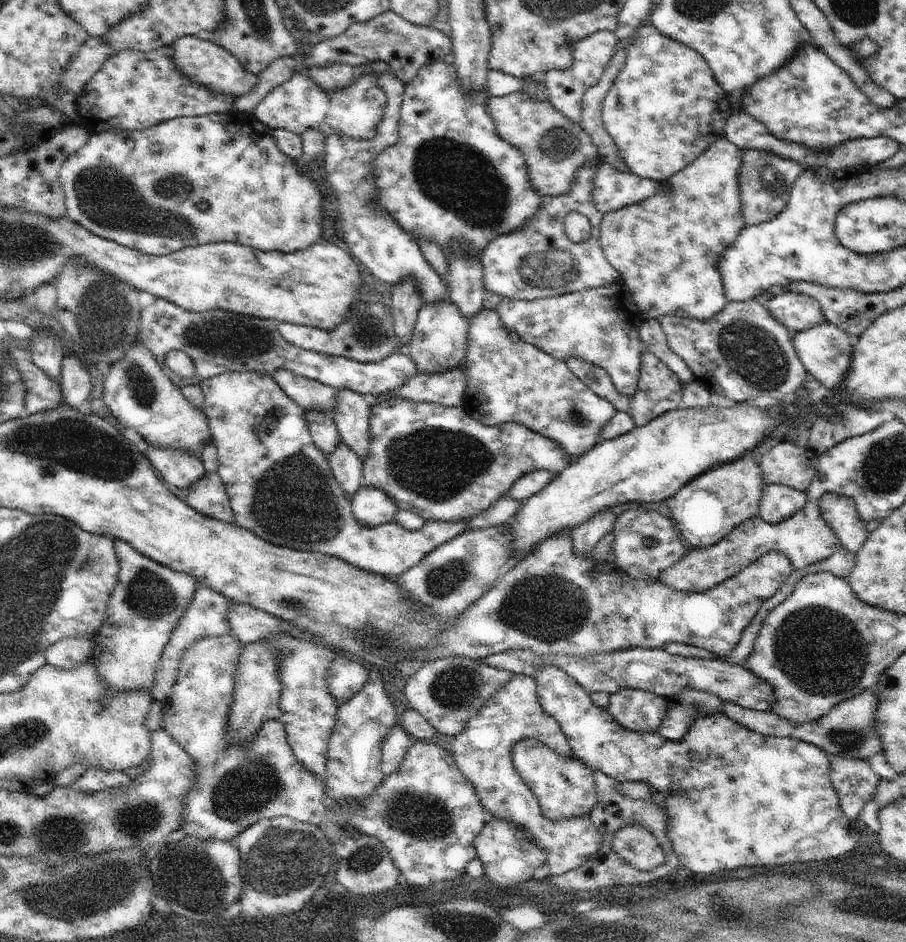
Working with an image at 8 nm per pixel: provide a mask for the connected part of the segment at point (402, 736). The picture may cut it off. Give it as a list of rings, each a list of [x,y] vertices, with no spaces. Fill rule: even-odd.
[[[400,723],[396,724],[386,736],[382,746],[381,770],[386,776],[390,776],[398,770],[404,756],[413,746],[414,740],[403,730]]]

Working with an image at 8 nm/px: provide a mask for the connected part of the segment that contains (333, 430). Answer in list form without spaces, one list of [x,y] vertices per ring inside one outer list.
[[[314,410],[314,412],[305,412],[305,418],[313,442],[318,450],[324,454],[324,457],[329,459],[338,450],[338,444],[342,442],[337,430],[334,413],[324,414],[322,412],[320,414],[318,410]]]

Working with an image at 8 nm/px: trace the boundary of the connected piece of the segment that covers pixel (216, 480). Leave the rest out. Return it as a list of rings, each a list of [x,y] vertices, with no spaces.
[[[217,472],[206,473],[190,490],[186,490],[184,503],[199,514],[234,524],[234,514],[230,507],[230,498]]]

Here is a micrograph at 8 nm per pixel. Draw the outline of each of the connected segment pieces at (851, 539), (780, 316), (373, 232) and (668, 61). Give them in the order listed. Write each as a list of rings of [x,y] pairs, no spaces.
[[[825,494],[820,498],[820,511],[824,522],[828,522],[832,532],[840,538],[841,547],[852,553],[862,548],[869,533],[867,524],[858,520],[852,501],[836,494]]]
[[[784,291],[770,298],[763,306],[789,332],[802,332],[825,322],[820,302],[808,294]]]
[[[374,61],[360,66],[342,66],[342,64],[330,64],[322,68],[308,68],[307,76],[310,76],[324,92],[336,92],[350,86],[350,82],[356,82],[360,74],[365,71],[375,71],[378,78],[378,86],[386,90],[388,96],[387,110],[383,121],[378,126],[378,132],[372,140],[356,140],[330,134],[326,139],[325,154],[322,159],[326,162],[328,182],[336,194],[338,201],[338,218],[340,218],[341,238],[349,249],[349,254],[356,259],[362,267],[365,267],[380,280],[396,286],[402,278],[414,278],[424,304],[440,302],[449,299],[448,287],[442,278],[436,274],[434,268],[426,262],[417,240],[412,234],[400,230],[392,214],[384,214],[384,210],[376,208],[376,178],[372,176],[372,162],[378,154],[382,154],[388,146],[396,144],[398,140],[398,124],[400,123],[400,106],[405,86],[393,74],[390,66],[383,61]]]
[[[654,26],[639,27],[634,36],[624,68],[604,100],[602,122],[630,173],[651,180],[669,180],[724,137],[726,120],[733,116],[730,96],[716,84],[709,64],[690,46],[660,34]]]

